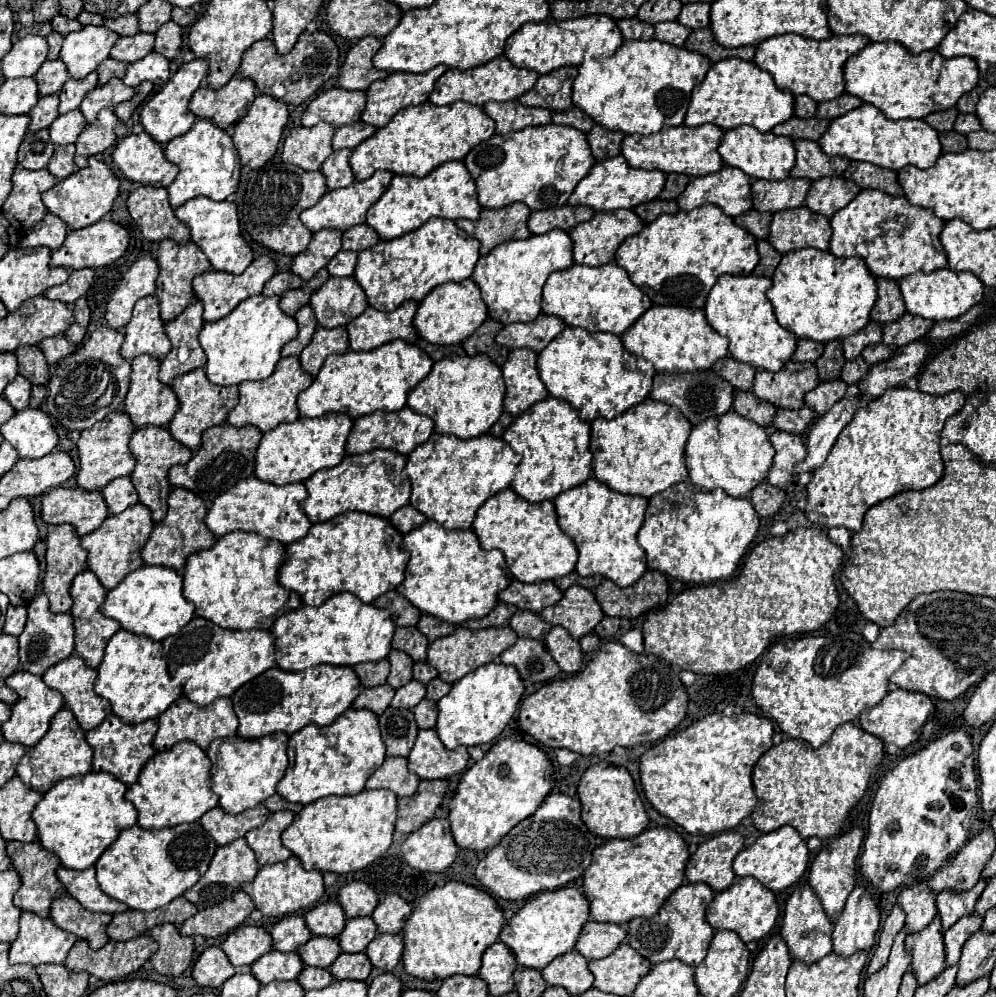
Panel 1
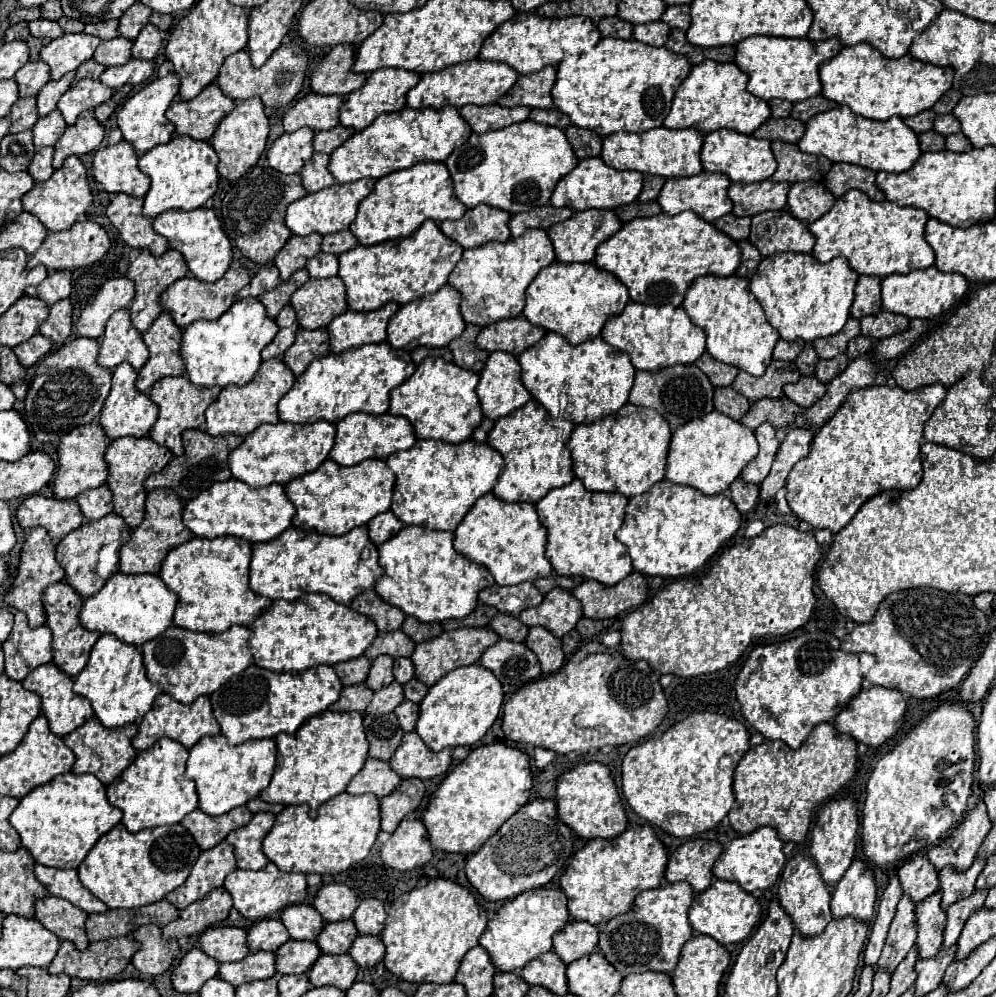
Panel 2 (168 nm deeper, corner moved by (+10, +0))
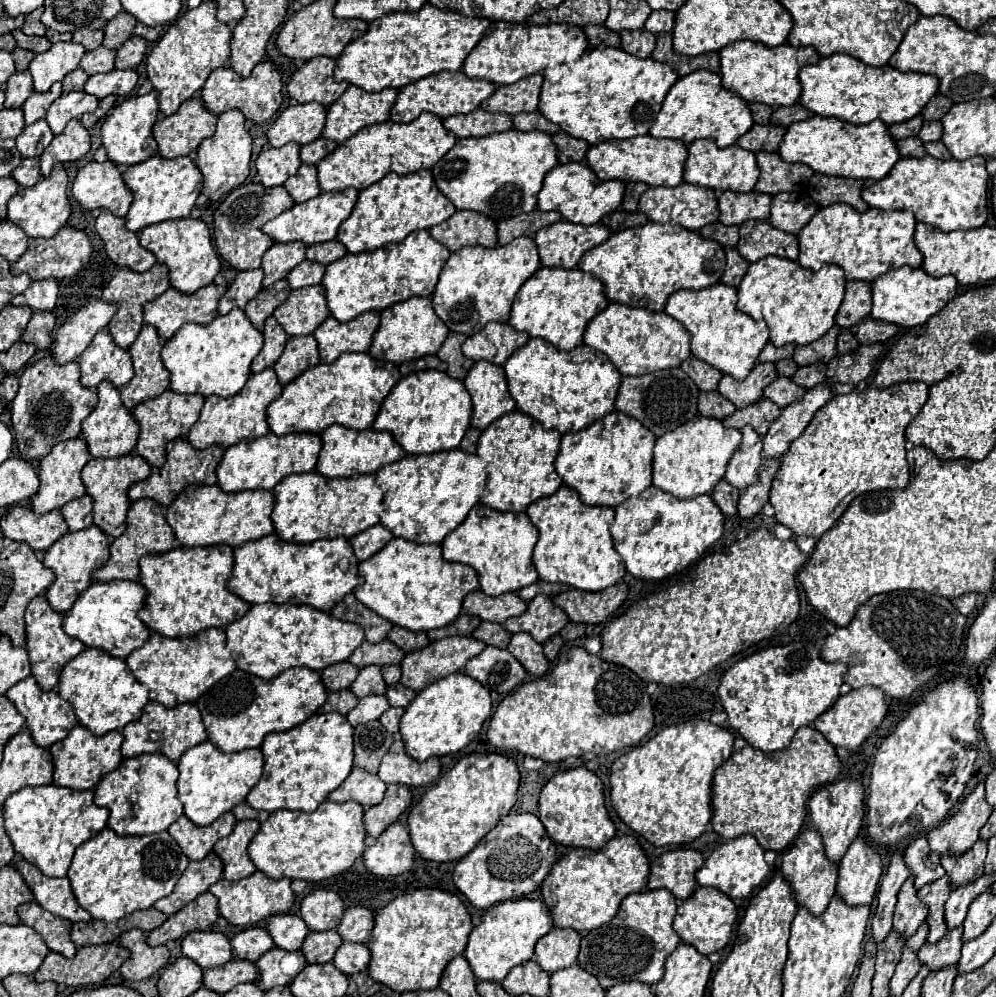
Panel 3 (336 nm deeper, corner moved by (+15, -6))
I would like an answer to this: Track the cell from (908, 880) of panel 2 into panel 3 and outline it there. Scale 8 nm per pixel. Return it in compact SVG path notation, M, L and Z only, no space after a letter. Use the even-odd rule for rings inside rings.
M919 834L905 850L905 862L911 868L911 874L915 874L915 888L921 888L945 874L939 854L931 852L927 836Z

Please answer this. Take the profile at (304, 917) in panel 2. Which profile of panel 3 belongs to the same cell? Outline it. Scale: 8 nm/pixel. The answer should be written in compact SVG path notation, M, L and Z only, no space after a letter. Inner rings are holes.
M281 914L281 916L271 916L267 924L267 932L271 934L275 946L283 950L299 950L301 942L307 936L307 926L305 922L295 916L295 914Z

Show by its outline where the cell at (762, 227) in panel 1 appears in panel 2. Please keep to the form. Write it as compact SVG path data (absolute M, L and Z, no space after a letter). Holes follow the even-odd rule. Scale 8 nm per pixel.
M726 214L722 218L718 218L714 222L714 226L722 232L726 232L732 240L740 242L740 240L746 240L748 234L750 234L750 216L734 216L734 214Z

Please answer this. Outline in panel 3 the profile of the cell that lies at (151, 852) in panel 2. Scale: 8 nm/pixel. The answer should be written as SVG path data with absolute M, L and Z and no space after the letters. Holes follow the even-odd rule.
M103 828L101 834L95 834L75 850L67 878L71 880L77 904L85 908L91 918L113 922L135 910L149 908L159 898L173 892L187 864L189 860L167 832L117 836L113 830Z

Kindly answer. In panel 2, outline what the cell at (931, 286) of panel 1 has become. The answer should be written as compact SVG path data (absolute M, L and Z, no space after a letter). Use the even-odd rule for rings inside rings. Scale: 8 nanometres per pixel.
M936 266L912 270L910 274L890 274L882 280L882 306L888 312L908 318L934 320L948 314L966 294L968 280L958 272L940 272Z

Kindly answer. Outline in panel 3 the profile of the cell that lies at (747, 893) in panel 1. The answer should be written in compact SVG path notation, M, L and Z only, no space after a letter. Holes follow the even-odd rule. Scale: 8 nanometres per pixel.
M697 886L695 892L687 900L679 902L673 928L685 944L695 946L697 952L701 952L701 954L711 954L711 952L723 950L727 946L727 942L731 940L735 922L737 922L737 908L729 898L725 898L725 894L721 894L713 888Z

